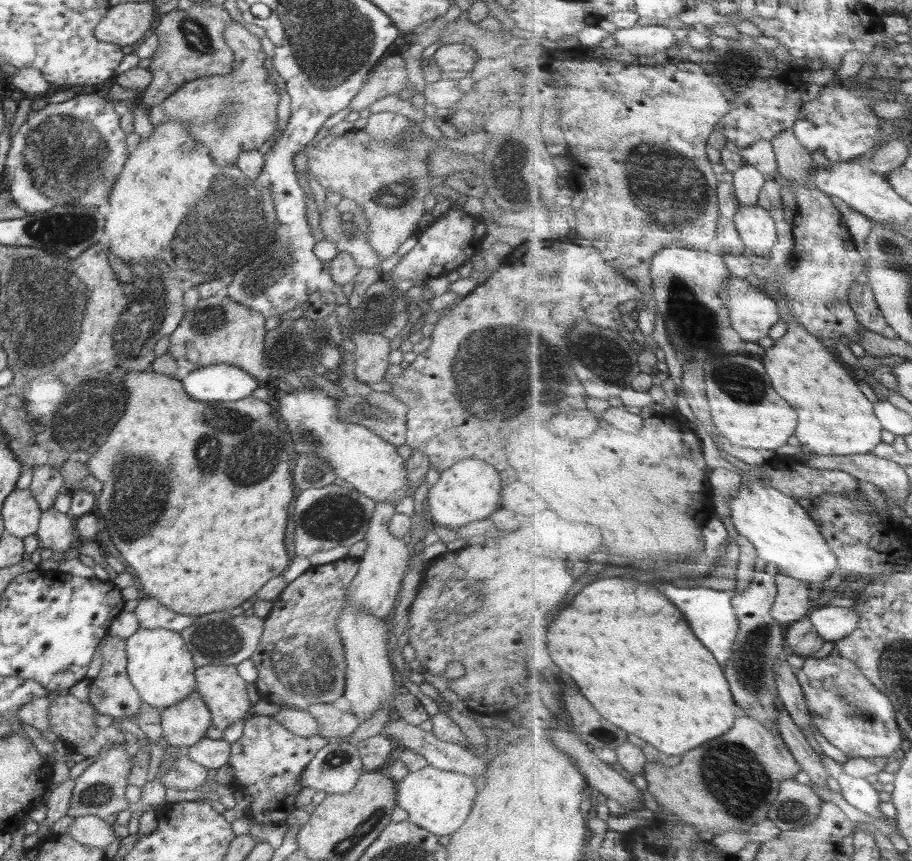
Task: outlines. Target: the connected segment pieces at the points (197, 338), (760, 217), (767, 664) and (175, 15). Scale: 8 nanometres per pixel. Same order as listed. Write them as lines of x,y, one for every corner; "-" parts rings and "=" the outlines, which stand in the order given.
228,296
200,299
192,311
186,311
178,328
170,335
168,351
177,366
189,371
211,364
228,363
243,368
263,385
266,380
282,376
264,362
264,335
267,330
263,314
237,303
=
742,206
735,218
748,251
768,256
778,242
778,226
772,213
762,206
=
758,571
749,588
740,591
734,598
740,630
737,644
734,646
734,657
728,663
728,680
732,680
731,688
740,710
748,711
753,717
762,721
771,731
781,734
779,727
780,690
777,680
776,666
780,662
789,662
787,631
782,623
771,613
779,595
777,575
=
193,1
188,8
176,8
162,15
160,24
155,29
155,34
158,36
158,47
151,56
152,62
148,67
152,75
152,82
142,92
140,103
150,108
160,104
186,82
206,76
231,74
234,62
233,50
225,43
223,32
226,25
233,22
234,20
222,7
222,4
212,5
207,1

